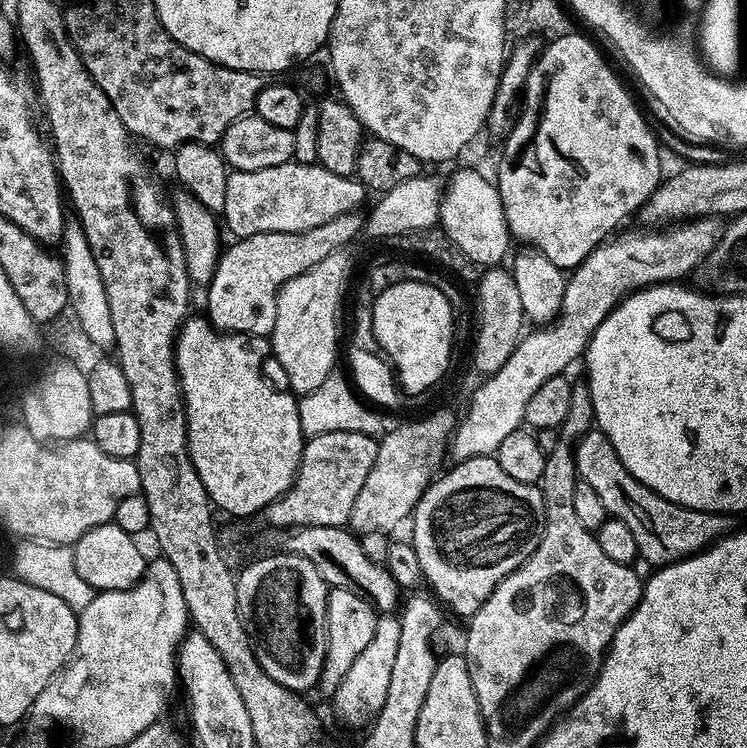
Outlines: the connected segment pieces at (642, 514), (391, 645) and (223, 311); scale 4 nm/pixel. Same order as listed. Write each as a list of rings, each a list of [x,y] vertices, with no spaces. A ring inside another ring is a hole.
[[[585,432],[574,451],[577,477],[590,484],[609,517],[626,522],[627,528],[634,534],[634,542],[638,542],[638,556],[641,561],[645,560],[651,566],[676,564],[687,556],[703,552],[709,544],[725,535],[725,517],[721,513],[709,512],[703,508],[684,508],[642,486],[642,482],[638,482],[638,478],[631,476],[626,466],[622,466],[614,446],[604,432]]]
[[[384,614],[377,619],[374,638],[366,646],[366,650],[360,652],[358,658],[352,664],[344,680],[334,690],[336,696],[336,712],[348,724],[371,725],[380,715],[386,696],[390,690],[390,674],[394,671],[394,658],[398,658],[398,642],[400,634],[400,617],[396,614]]]
[[[356,212],[305,232],[267,232],[237,239],[223,249],[216,273],[206,286],[206,319],[219,332],[242,332],[246,336],[267,337],[274,330],[278,314],[278,294],[286,282],[298,278],[312,266],[318,266],[326,254],[347,249],[348,243],[362,232],[362,220]]]

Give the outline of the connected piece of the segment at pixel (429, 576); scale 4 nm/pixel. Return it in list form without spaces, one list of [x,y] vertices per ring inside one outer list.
[[[475,456],[469,460],[461,460],[451,465],[453,468],[448,473],[437,475],[429,484],[419,502],[416,504],[416,510],[412,513],[415,523],[414,540],[412,548],[418,554],[418,562],[423,572],[423,579],[432,586],[431,591],[435,597],[447,608],[453,608],[458,615],[463,618],[471,618],[479,608],[490,598],[490,594],[502,583],[510,573],[518,570],[534,554],[540,540],[544,537],[544,524],[548,521],[546,516],[546,506],[544,505],[544,496],[539,487],[526,482],[517,482],[515,478],[510,478],[502,466],[498,466],[495,456]]]

